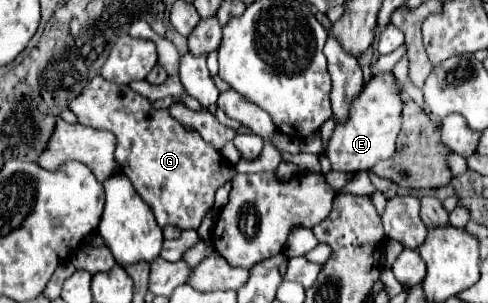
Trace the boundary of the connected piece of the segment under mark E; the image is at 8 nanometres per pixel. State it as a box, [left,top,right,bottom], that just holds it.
[326,74,402,172]

